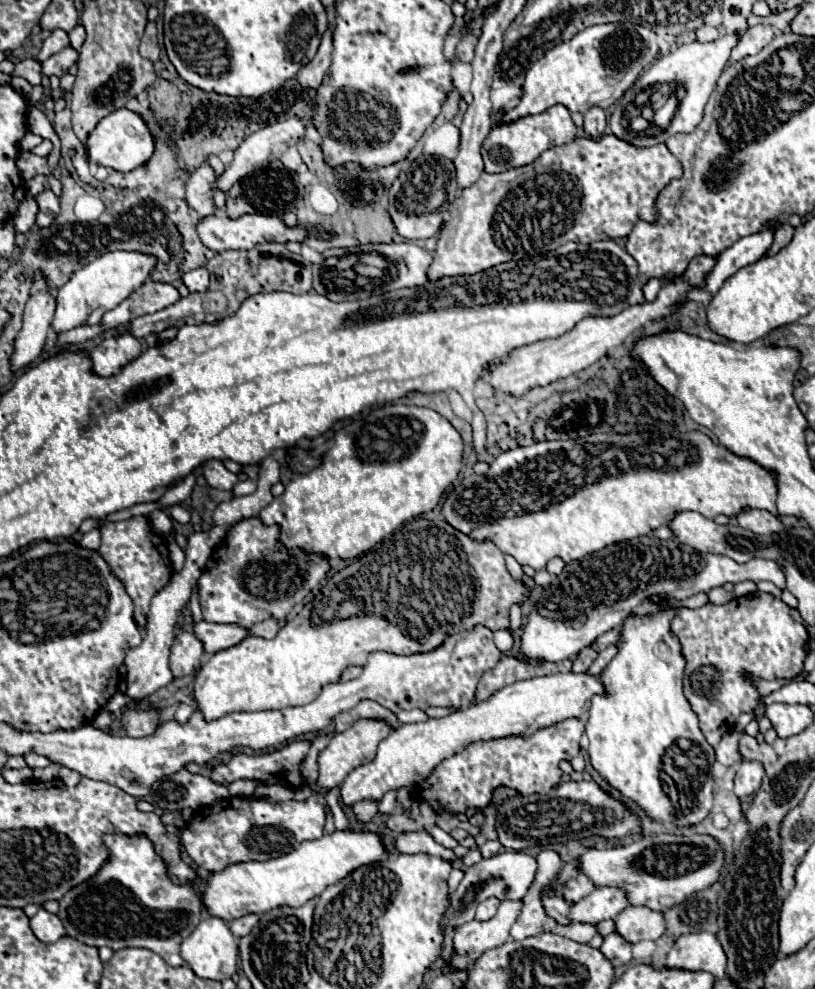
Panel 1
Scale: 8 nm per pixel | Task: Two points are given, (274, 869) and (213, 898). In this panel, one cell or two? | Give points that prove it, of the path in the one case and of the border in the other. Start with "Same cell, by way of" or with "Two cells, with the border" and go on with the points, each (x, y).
Same cell, by way of (250, 898)

